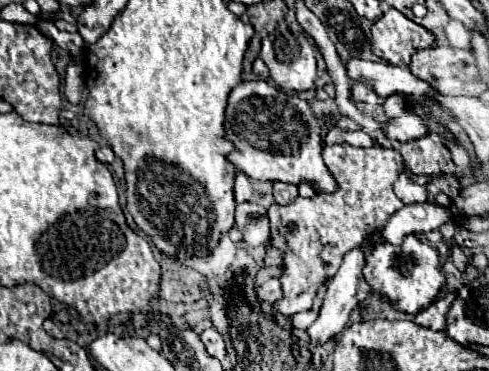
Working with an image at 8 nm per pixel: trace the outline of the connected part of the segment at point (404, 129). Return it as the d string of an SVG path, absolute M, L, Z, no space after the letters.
M404 111L398 119L392 119L388 125L384 125L386 135L390 139L398 139L398 141L414 141L424 137L426 131L426 121L422 117L418 117L414 111Z

